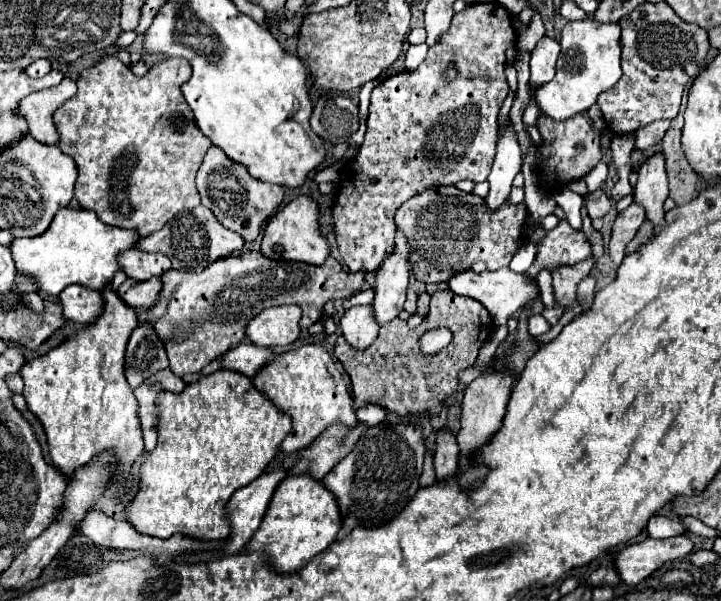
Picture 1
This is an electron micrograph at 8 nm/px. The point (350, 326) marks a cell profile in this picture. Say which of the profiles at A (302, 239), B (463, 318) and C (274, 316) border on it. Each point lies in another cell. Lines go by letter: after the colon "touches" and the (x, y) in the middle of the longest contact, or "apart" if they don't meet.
A: apart
B: touches (363, 349)
C: apart

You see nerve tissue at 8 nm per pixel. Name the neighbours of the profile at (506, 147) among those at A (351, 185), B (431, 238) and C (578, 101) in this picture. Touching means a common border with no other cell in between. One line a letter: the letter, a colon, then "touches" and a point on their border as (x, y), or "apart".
A: touches (493, 153)
B: touches (497, 207)
C: apart

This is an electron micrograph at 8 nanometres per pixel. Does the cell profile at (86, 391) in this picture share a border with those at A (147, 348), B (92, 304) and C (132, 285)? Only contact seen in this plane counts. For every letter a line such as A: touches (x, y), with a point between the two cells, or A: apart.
A: touches (124, 359)
B: touches (101, 308)
C: touches (124, 300)

